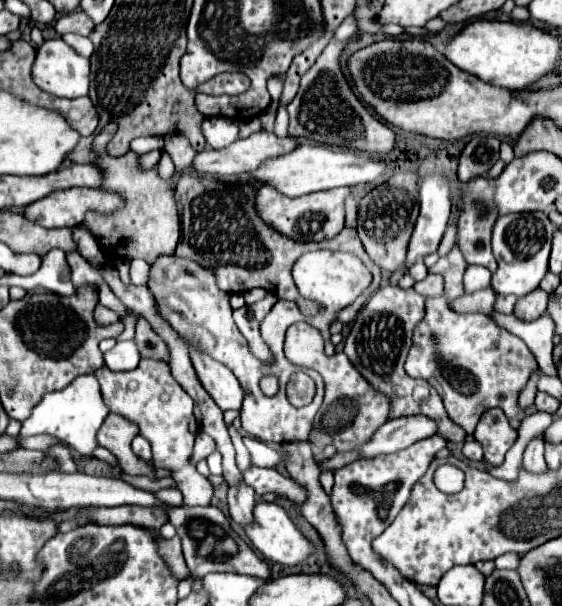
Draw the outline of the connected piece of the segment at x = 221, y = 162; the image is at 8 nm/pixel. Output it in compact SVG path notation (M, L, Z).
M258 131L258 133L252 133L250 137L246 139L238 139L234 141L234 145L230 145L228 149L222 149L222 151L214 151L214 149L204 149L202 153L198 153L190 165L190 169L198 175L240 175L240 173L252 173L254 169L260 167L262 161L266 159L272 159L272 157L280 157L280 155L286 155L290 153L298 143L292 139L292 137L286 137L286 139L280 139L276 137L274 133L268 133L268 131Z

